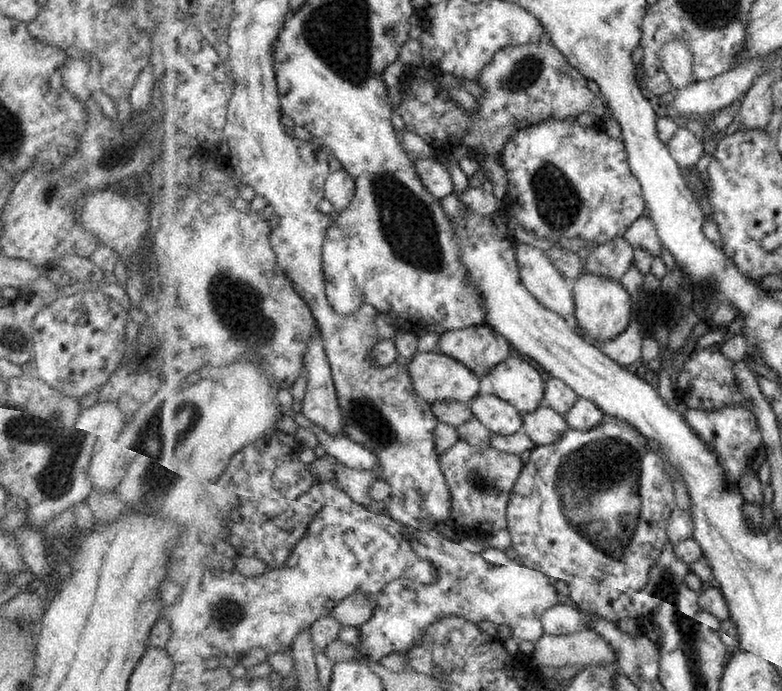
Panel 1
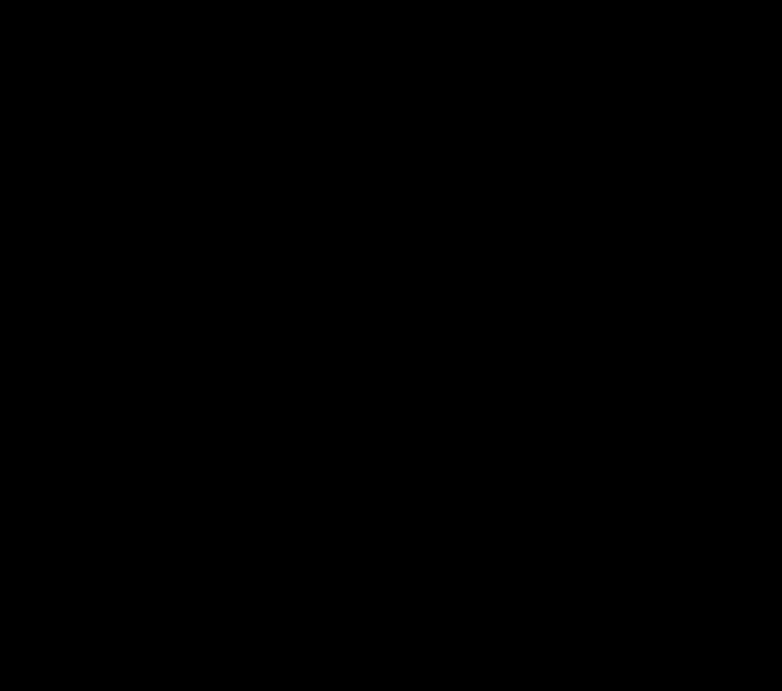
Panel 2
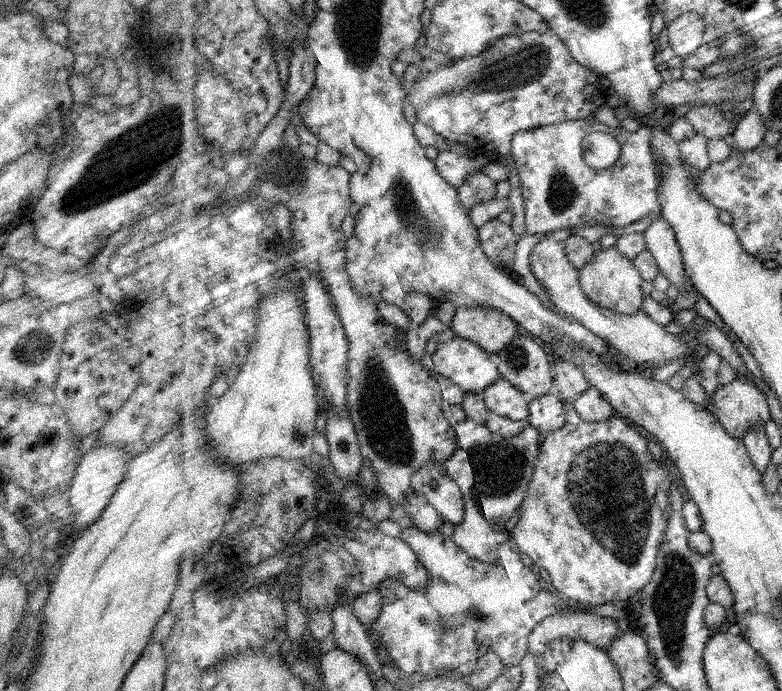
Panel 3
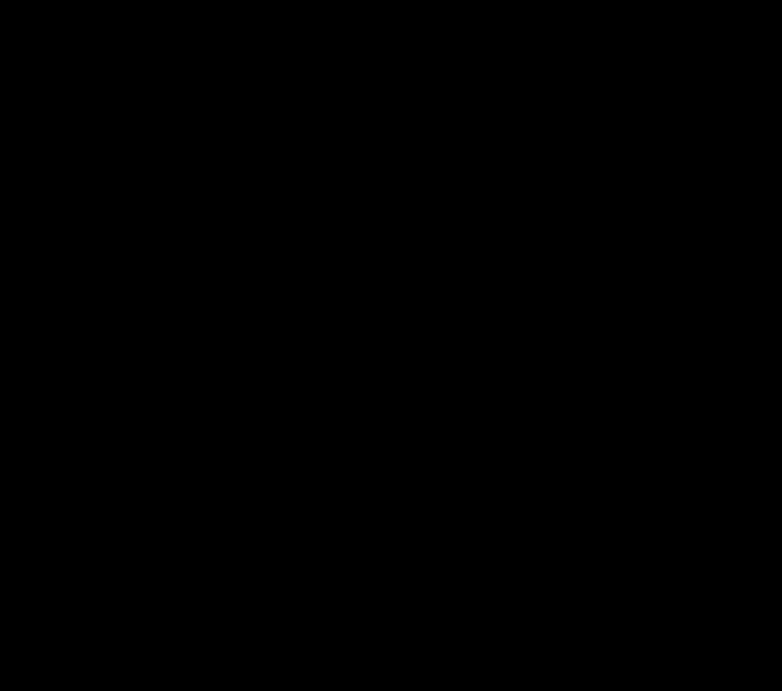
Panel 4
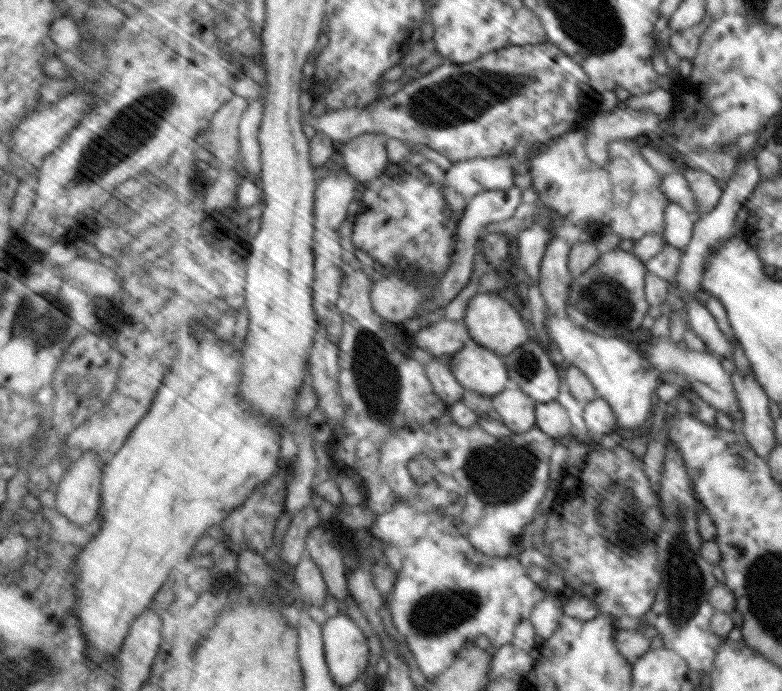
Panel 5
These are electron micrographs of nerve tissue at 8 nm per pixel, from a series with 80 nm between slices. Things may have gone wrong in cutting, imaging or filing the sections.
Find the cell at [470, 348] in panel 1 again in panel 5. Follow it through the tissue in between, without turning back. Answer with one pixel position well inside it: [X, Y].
[492, 322]

